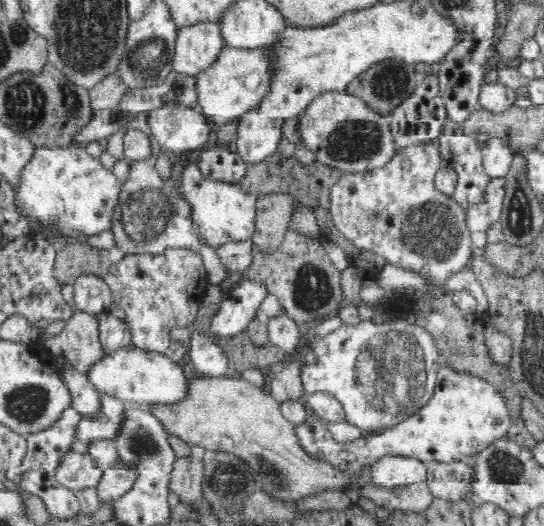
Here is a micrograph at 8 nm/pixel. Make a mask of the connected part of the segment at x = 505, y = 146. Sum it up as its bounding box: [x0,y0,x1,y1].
[482,135,515,177]

